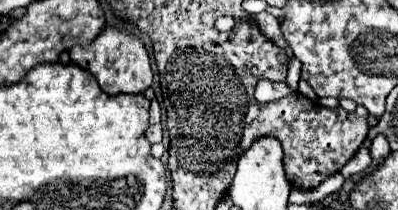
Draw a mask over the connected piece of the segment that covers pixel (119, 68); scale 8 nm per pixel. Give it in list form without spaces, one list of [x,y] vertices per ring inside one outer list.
[[[109,27],[91,45],[87,45],[87,47],[75,45],[69,51],[69,55],[71,55],[73,63],[77,63],[77,65],[85,67],[89,73],[93,73],[97,77],[101,89],[109,95],[145,93],[153,82],[153,71],[143,41],[127,31],[117,31],[117,29]]]

